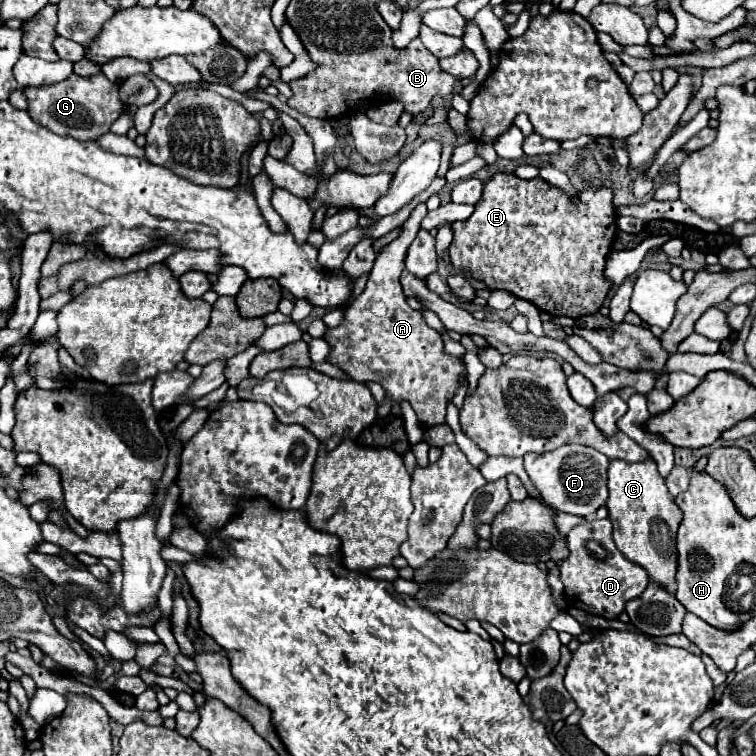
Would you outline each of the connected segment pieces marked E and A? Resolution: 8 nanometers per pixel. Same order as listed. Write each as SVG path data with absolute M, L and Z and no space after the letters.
M499 172L483 184L483 196L475 204L475 212L467 220L451 224L451 264L459 272L469 272L489 290L507 290L553 316L581 318L585 314L595 314L611 288L609 282L603 280L605 258L609 256L617 234L617 218L611 200L613 194L607 188L581 192L575 202L541 178L523 180L515 174Z
M417 204L411 216L403 222L399 236L377 254L363 294L345 310L345 322L337 328L331 328L325 340L331 346L329 360L345 370L353 380L373 380L385 388L387 398L377 410L379 416L387 416L391 412L391 400L409 400L419 422L423 426L435 426L445 422L447 400L453 398L457 378L461 372L465 372L465 364L459 358L451 358L443 352L439 332L429 328L421 312L407 304L399 284L403 258L425 216L427 204Z

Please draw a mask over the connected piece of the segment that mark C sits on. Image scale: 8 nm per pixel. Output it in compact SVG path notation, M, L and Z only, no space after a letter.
M609 462L609 498L607 498L609 520L613 524L613 540L621 554L645 566L651 580L661 582L669 592L675 592L675 570L677 570L677 550L675 534L681 522L681 510L667 492L665 480L657 470L657 462Z

